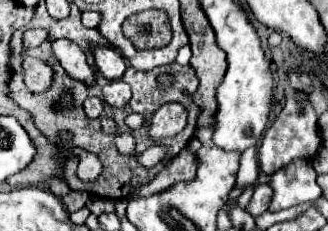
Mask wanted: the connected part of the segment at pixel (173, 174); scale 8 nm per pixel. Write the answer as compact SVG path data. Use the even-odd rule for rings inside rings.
M185 148L175 160L171 160L163 170L161 174L147 186L143 186L141 190L137 190L133 196L129 196L129 200L133 198L143 198L143 196L151 196L151 194L157 194L157 192L163 192L167 190L169 186L177 184L177 182L187 182L187 180L193 180L195 178L195 172L197 172L197 154L191 152L189 148Z

